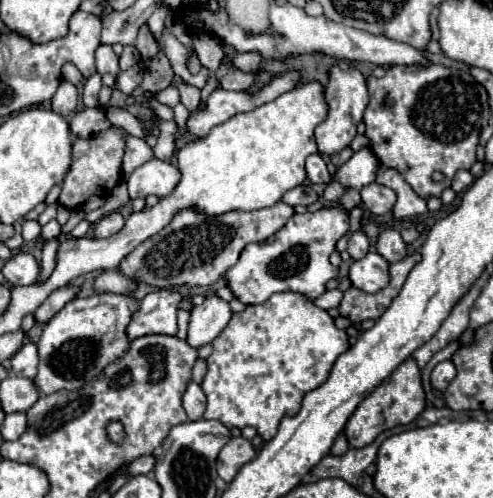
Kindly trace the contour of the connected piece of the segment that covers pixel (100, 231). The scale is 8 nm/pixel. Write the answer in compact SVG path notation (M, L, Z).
M112 212L94 224L94 238L110 238L124 228L124 218L120 212Z

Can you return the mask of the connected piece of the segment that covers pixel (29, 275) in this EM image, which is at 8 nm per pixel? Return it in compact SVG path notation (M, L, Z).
M16 254L12 256L6 266L2 268L2 274L6 276L6 280L10 280L12 284L34 284L38 278L40 266L34 260L32 254Z

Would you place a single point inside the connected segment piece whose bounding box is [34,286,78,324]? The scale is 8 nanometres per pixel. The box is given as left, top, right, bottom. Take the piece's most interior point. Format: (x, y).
(58, 298)

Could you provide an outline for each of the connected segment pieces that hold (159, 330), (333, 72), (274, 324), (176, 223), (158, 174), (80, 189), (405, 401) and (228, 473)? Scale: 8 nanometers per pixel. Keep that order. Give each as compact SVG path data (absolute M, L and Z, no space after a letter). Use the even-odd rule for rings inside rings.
M170 290L150 292L142 302L140 308L134 312L126 336L128 340L136 340L148 334L166 334L176 336L176 312L182 294Z
M332 66L328 70L328 84L324 86L324 98L328 104L328 116L324 122L316 126L314 138L318 144L318 152L330 156L350 144L350 140L356 136L356 126L362 120L362 114L368 106L368 90L366 90L366 80L362 72L354 66L350 66L348 70Z
M278 292L266 302L246 306L242 312L232 314L228 326L212 342L212 354L208 358L208 372L202 382L202 390L208 398L204 412L206 420L218 420L226 428L252 426L268 442L284 416L294 416L300 410L306 392L324 384L336 358L348 350L348 336L334 326L332 316L296 292Z
M278 202L272 208L252 212L234 210L222 216L202 216L200 212L178 212L174 220L156 236L142 242L122 262L120 270L156 288L174 286L212 286L224 272L238 262L240 252L250 242L264 242L282 228L294 214L294 208Z
M150 160L138 166L126 178L126 186L130 198L146 198L150 194L168 196L174 192L178 180L180 170L174 164L168 164L164 160Z
M110 126L108 130L92 136L92 138L76 138L72 148L72 168L62 182L62 192L58 196L58 204L76 210L80 208L90 196L108 196L108 192L118 186L122 180L122 156L126 148L126 132L120 126Z
M408 358L378 388L374 388L374 392L370 396L366 396L358 404L356 412L348 418L348 422L344 426L346 440L352 448L364 448L364 446L372 444L380 432L400 426L400 424L410 424L414 418L420 416L424 406L426 406L426 394L424 394L422 382L420 382L420 370L416 366L416 360Z
M242 436L230 438L218 456L218 476L224 482L232 482L234 476L238 474L238 470L244 464L248 464L254 456L256 456L256 452L254 452L254 446L250 440L242 438Z

